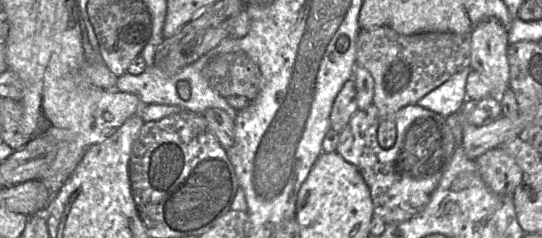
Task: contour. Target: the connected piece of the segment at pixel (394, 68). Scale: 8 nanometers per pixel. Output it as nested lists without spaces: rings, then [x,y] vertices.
[[[388,26],[360,29],[356,39],[357,64],[367,69],[374,81],[373,104],[378,109],[380,124],[377,131],[379,145],[391,148],[397,137],[396,114],[409,105],[416,104],[422,97],[447,82],[453,75],[469,67],[470,34],[450,32],[422,32],[411,36],[401,35]]]

